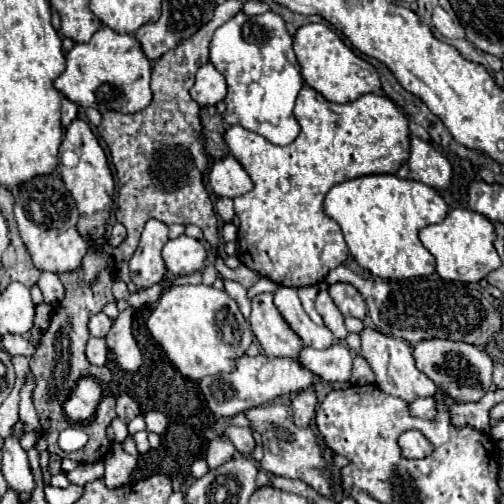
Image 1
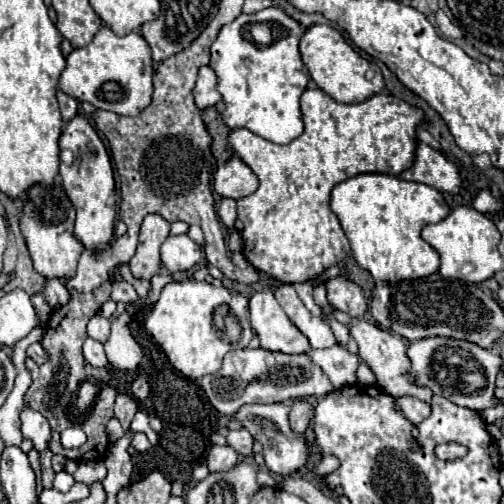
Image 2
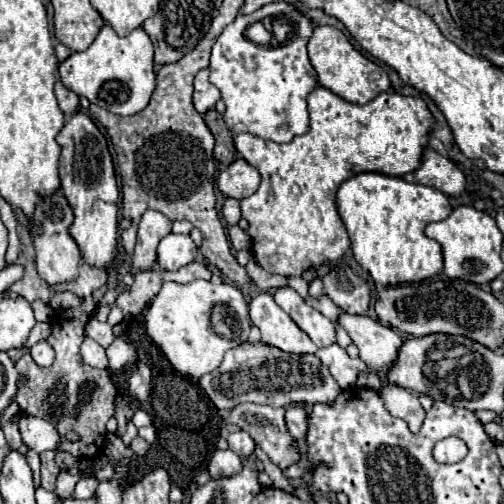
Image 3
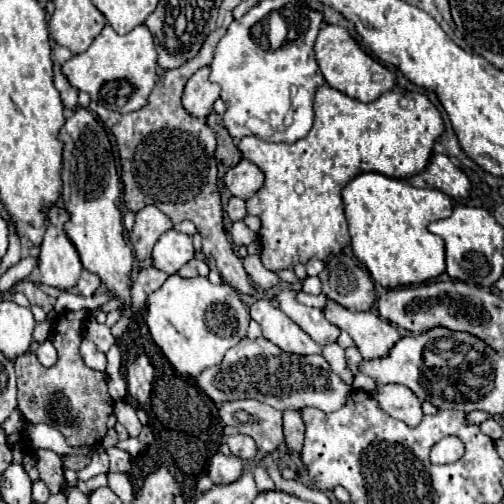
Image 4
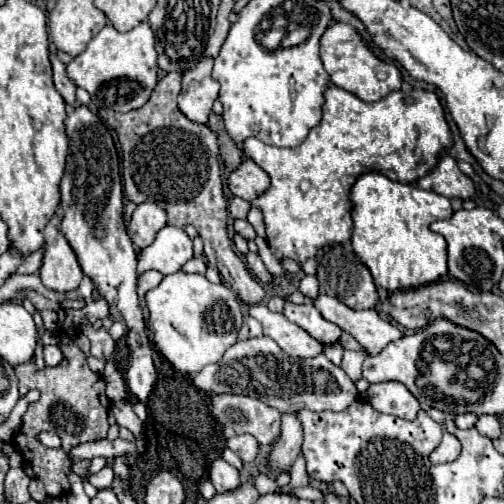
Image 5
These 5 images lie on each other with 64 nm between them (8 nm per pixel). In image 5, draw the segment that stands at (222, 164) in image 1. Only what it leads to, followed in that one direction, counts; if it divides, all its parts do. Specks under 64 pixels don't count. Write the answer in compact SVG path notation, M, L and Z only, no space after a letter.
M250 158L244 160L228 178L228 188L234 196L240 196L244 200L254 200L270 186L268 174L254 164Z

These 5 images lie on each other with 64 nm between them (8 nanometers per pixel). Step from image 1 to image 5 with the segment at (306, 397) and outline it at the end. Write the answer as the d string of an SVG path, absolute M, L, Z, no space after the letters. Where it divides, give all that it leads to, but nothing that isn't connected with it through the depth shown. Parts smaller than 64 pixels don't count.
M282 414L282 432L274 444L268 466L276 470L290 470L302 448L302 424L296 414Z

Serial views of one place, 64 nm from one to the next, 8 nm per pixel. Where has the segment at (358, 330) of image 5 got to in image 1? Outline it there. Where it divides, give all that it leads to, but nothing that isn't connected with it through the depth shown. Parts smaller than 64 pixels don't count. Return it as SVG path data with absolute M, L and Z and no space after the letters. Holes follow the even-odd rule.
M364 328L358 334L348 334L346 338L346 344L350 350L354 352L360 352L370 368L374 370L376 374L376 384L390 396L398 396L406 402L412 402L412 400L418 400L420 396L434 396L436 394L436 384L432 380L428 380L428 376L424 376L424 372L420 372L416 368L416 360L412 356L412 348L408 342L400 340L400 338L390 338L390 336L384 336L382 332L378 330L372 330L372 328ZM360 338L362 338L362 352L360 352Z

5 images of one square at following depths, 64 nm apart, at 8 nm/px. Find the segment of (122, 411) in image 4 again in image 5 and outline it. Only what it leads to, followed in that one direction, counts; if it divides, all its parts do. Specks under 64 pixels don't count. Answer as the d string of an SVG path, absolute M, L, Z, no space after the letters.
M126 400L114 402L110 412L114 414L114 418L116 418L118 426L128 428L128 430L130 430L134 436L140 436L140 434L142 434L144 424L142 424L142 420L140 420L140 418L134 414L134 410L132 410L132 404L130 404L130 402L126 402Z

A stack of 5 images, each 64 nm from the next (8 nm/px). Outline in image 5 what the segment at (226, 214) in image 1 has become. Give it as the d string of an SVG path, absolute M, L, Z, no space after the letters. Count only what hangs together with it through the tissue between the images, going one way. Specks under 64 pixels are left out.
M232 198L228 204L228 212L232 218L246 218L248 210L250 210L250 204L242 198Z

